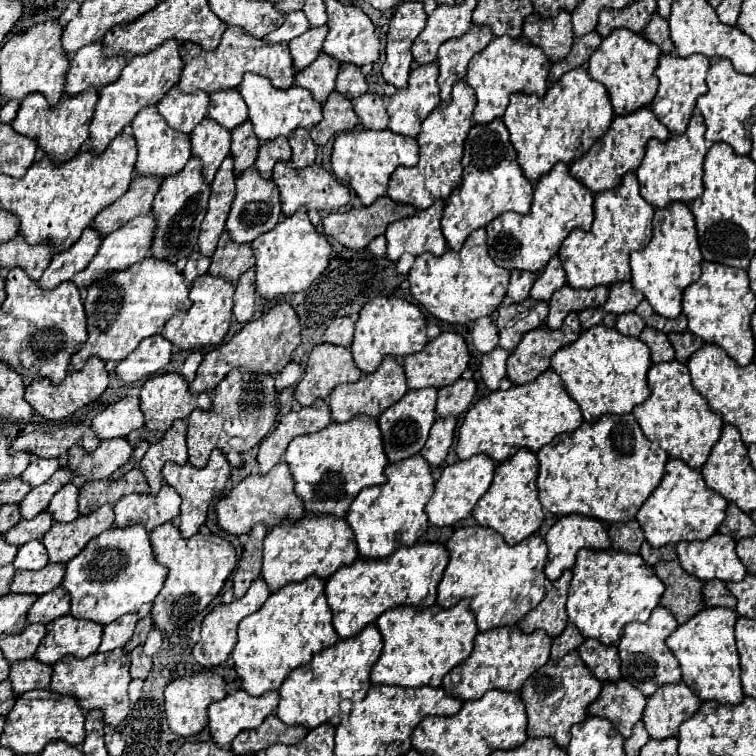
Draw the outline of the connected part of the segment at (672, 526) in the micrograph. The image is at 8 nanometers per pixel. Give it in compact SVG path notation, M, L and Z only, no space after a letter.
M668 459L660 485L640 507L636 521L640 523L644 537L652 547L676 545L680 541L706 541L718 531L726 507L726 499L706 487L700 471L690 469L682 459Z

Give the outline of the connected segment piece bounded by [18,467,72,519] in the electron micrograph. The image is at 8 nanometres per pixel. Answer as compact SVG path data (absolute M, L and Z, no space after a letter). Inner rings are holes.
M62 467L62 469L58 469L58 471L52 475L52 479L48 479L44 485L34 487L34 489L24 497L24 501L18 505L22 519L32 519L32 517L36 517L40 511L44 511L44 509L48 507L50 499L54 497L54 493L58 493L58 491L60 491L66 483L70 483L70 481L72 481L72 473L70 473L66 467Z

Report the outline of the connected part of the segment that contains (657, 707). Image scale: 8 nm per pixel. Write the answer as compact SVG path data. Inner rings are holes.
M686 683L662 685L648 699L642 721L652 739L678 737L680 723L690 719L700 705L702 701Z

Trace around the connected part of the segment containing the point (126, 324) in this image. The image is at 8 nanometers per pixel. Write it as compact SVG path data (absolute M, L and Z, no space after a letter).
M144 259L126 271L112 273L88 289L84 303L88 315L88 341L72 355L72 369L80 371L88 357L98 357L102 361L126 359L142 339L158 335L170 315L186 311L188 305L188 285L172 263Z

